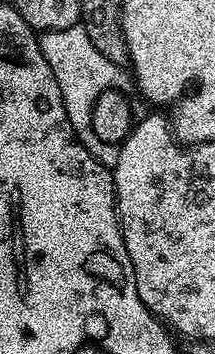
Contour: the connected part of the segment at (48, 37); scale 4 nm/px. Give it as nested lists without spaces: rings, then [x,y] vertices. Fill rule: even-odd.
[[[83,25],[46,31],[40,36],[39,42],[43,57],[47,57],[47,65],[51,65],[55,85],[59,85],[59,93],[63,97],[63,109],[67,109],[67,121],[71,121],[71,129],[75,133],[77,142],[87,148],[91,157],[95,157],[95,161],[110,169],[116,167],[121,152],[120,146],[111,141],[103,141],[94,132],[94,126],[91,125],[91,120],[94,118],[92,110],[95,101],[99,100],[107,90],[124,93],[129,91],[131,79],[126,68],[122,64],[107,61],[107,57],[103,57],[99,49],[95,49],[91,37],[87,37],[87,29]]]

